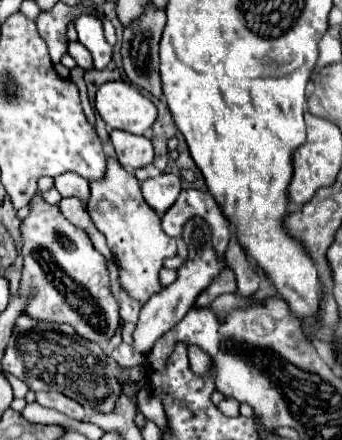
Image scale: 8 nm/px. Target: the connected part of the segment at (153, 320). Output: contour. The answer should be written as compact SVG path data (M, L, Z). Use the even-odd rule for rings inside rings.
M195 218L195 220L191 220L191 222L185 226L183 240L185 240L187 250L189 250L187 262L179 268L177 280L175 280L171 286L165 286L163 292L151 296L149 302L141 308L139 320L137 320L135 332L133 332L133 350L135 350L137 354L143 354L143 356L149 354L151 348L153 348L153 344L157 342L157 338L159 338L161 334L165 334L171 326L175 326L175 324L193 308L195 298L199 296L199 292L203 292L203 290L209 286L209 282L211 282L215 276L219 276L219 272L221 272L223 268L227 268L225 262L219 262L215 250L213 250L211 244L207 242L207 238L209 238L209 228L203 224L203 220Z

